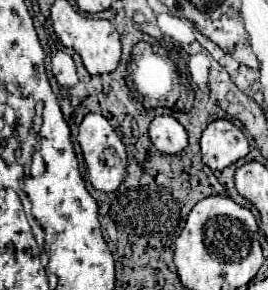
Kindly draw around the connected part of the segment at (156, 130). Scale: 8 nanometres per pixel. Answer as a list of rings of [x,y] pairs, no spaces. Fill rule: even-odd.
[[[159,115],[149,125],[151,143],[165,155],[177,155],[187,147],[187,131],[173,115]]]

